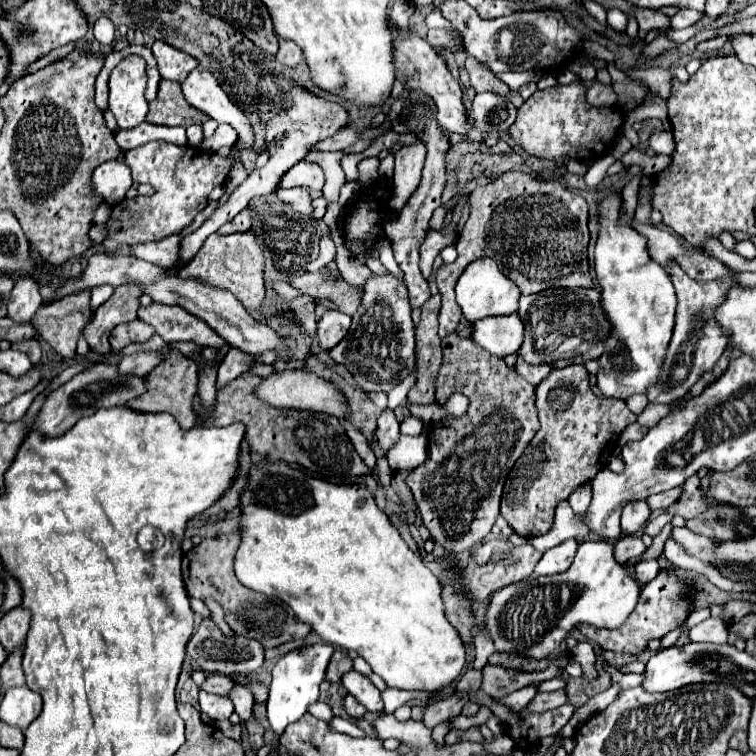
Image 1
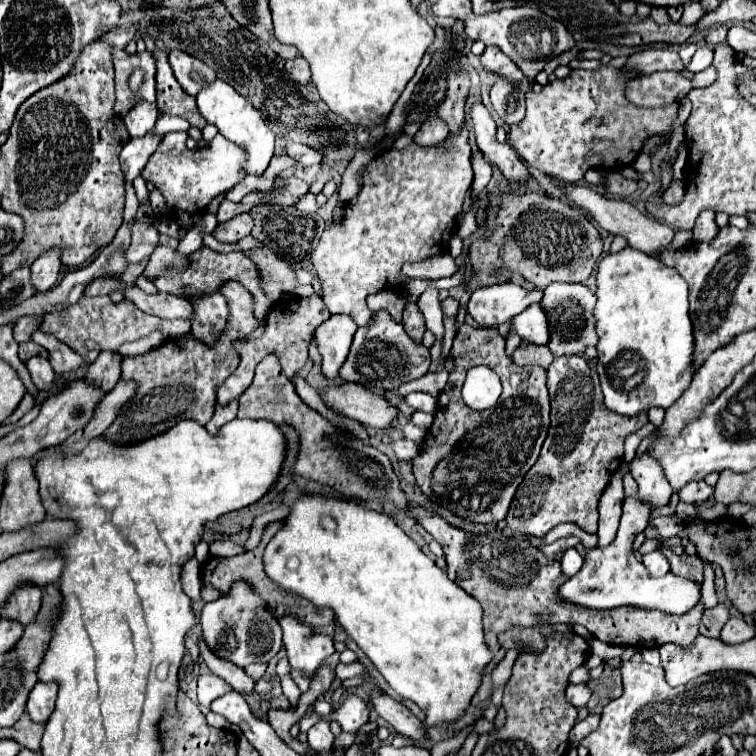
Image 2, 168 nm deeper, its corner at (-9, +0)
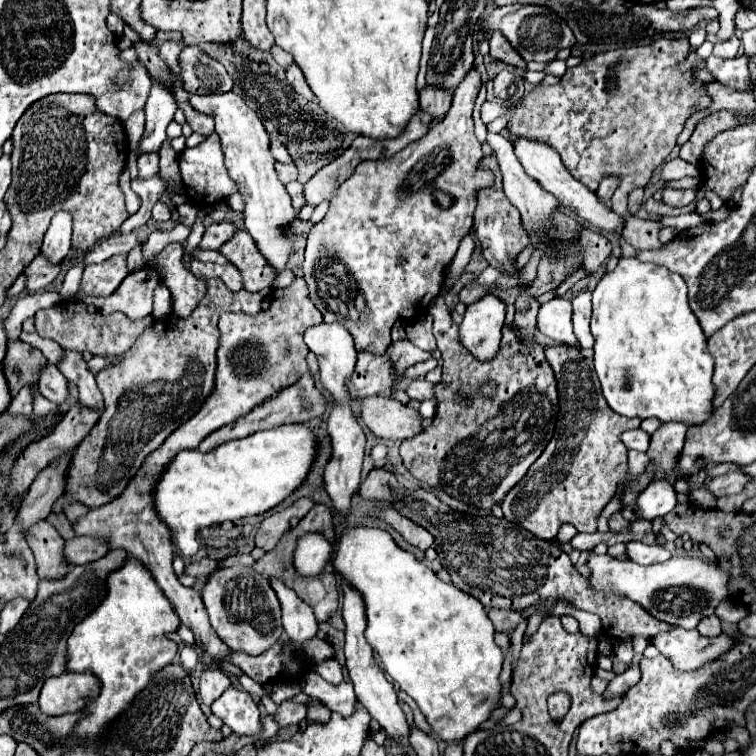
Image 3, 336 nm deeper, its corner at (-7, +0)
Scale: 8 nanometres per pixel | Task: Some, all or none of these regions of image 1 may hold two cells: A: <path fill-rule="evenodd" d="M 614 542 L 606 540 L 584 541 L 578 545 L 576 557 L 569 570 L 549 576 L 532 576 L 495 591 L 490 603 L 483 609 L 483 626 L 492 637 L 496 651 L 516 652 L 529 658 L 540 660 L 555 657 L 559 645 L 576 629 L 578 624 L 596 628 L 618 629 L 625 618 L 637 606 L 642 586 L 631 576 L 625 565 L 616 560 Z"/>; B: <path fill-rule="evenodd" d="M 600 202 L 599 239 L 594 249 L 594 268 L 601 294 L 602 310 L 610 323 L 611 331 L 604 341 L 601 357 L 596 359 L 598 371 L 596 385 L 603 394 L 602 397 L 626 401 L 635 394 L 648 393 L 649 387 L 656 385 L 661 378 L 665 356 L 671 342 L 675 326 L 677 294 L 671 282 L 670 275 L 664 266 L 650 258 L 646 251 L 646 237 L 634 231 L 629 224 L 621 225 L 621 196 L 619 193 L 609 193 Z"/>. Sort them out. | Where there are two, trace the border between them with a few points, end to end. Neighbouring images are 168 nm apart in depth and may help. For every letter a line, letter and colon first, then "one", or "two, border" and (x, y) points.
A: one
B: one

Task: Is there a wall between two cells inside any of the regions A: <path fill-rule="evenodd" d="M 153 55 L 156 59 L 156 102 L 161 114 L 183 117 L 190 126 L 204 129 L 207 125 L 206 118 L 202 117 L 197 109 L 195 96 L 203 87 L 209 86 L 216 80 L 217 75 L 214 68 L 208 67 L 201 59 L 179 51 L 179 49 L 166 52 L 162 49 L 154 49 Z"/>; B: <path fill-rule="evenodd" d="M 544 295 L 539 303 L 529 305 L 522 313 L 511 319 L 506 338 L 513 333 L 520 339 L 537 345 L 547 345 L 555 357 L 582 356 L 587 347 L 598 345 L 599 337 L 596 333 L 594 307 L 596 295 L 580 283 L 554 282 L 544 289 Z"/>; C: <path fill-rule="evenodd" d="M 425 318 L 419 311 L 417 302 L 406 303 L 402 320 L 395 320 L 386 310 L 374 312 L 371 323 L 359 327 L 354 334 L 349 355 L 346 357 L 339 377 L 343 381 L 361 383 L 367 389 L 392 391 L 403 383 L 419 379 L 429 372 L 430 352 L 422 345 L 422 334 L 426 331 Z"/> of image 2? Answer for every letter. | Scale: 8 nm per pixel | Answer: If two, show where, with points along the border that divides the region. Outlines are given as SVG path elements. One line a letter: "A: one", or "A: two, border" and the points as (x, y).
A: two, border (168, 52), (168, 64), (176, 81), (187, 93), (194, 96)
B: two, border (539, 303), (539, 306), (545, 313), (548, 327), (547, 344)
C: two, border (399, 321), (402, 323), (406, 333), (415, 341), (420, 342)

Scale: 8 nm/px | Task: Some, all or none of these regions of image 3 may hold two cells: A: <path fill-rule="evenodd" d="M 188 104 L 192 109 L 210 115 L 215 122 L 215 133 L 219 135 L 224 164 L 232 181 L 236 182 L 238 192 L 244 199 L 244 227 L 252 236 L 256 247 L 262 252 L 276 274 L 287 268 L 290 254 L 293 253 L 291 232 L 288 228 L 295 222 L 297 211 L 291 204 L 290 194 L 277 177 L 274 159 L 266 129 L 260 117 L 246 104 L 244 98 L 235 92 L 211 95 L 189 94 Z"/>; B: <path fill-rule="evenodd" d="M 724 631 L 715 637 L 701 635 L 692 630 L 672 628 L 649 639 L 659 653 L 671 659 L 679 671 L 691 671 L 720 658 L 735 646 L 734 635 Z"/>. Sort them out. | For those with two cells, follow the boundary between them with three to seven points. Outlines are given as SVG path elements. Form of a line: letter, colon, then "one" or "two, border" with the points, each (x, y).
A: one
B: one

